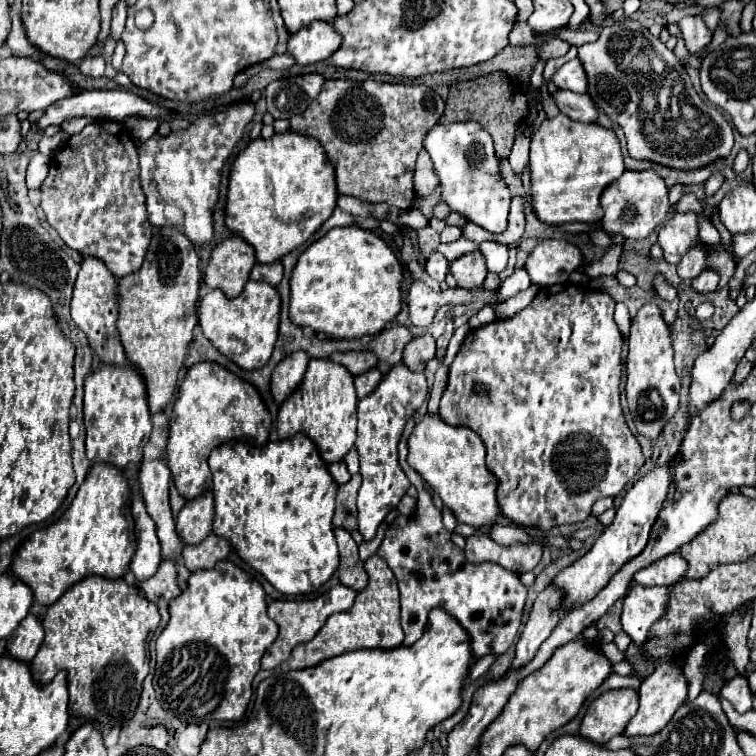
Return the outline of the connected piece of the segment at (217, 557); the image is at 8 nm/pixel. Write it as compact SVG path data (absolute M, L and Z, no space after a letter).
M208 534L200 544L196 546L184 546L182 558L184 566L194 572L200 568L214 568L216 562L226 560L231 551L231 545L226 538L220 538L216 534Z

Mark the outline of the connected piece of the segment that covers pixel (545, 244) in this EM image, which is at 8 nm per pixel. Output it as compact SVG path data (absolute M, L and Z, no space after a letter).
M542 240L528 256L524 270L532 284L544 288L566 282L584 262L580 250L566 240Z

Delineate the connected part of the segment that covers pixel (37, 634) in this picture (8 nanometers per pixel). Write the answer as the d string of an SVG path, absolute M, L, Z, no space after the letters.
M28 614L16 628L16 632L8 636L6 652L20 662L30 662L36 656L42 640L44 640L42 624L34 614Z

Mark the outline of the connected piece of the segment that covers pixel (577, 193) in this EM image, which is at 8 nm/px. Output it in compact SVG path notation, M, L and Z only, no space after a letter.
M558 114L554 118L546 118L536 132L532 132L530 144L530 196L532 196L532 210L536 218L544 224L558 226L568 222L600 222L602 208L600 208L600 194L602 190L620 178L624 172L620 142L612 130L606 130L598 124L582 124L570 120L566 114Z

